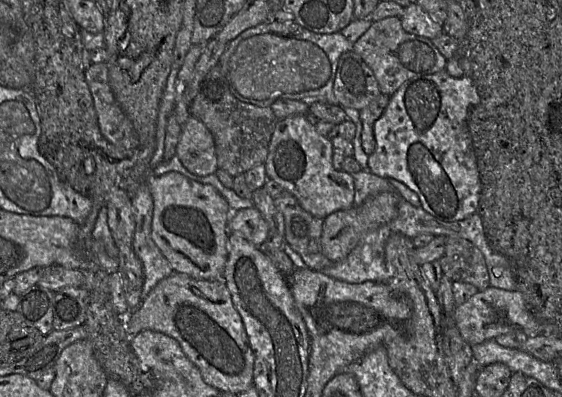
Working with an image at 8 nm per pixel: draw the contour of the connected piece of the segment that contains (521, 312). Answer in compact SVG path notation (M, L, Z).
M488 287L464 304L456 306L454 320L461 336L470 345L493 340L499 335L516 330L523 331L528 337L546 334L546 326L527 309L523 295L519 291L494 287Z

